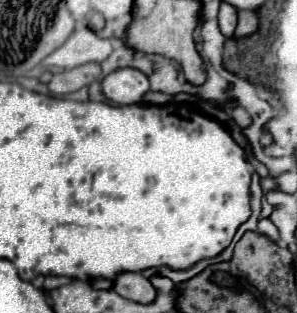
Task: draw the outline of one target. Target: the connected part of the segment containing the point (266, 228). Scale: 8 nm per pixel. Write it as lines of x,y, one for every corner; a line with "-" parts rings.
259,219
259,223
257,223
257,231
259,231
259,233
263,233
263,235
267,235
267,237
271,237
273,241
277,241
277,239
279,239
277,227
275,227
269,219

